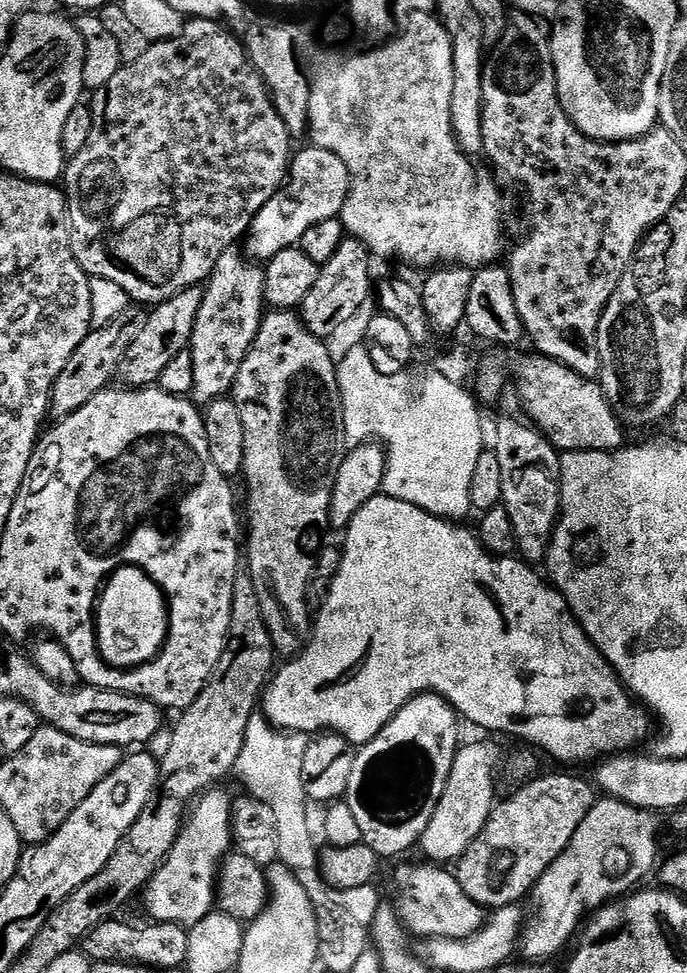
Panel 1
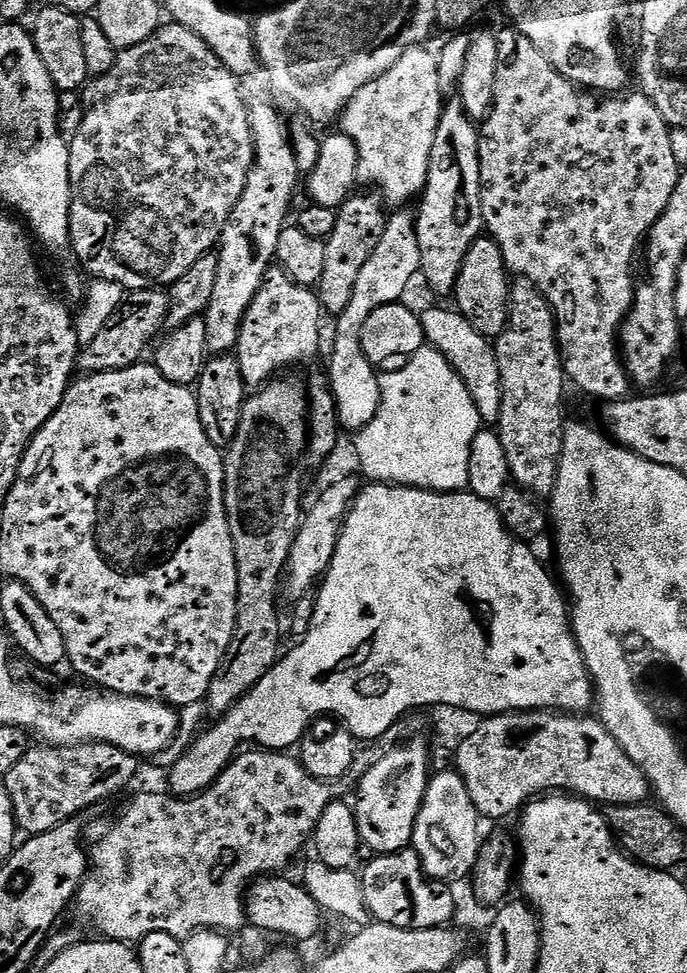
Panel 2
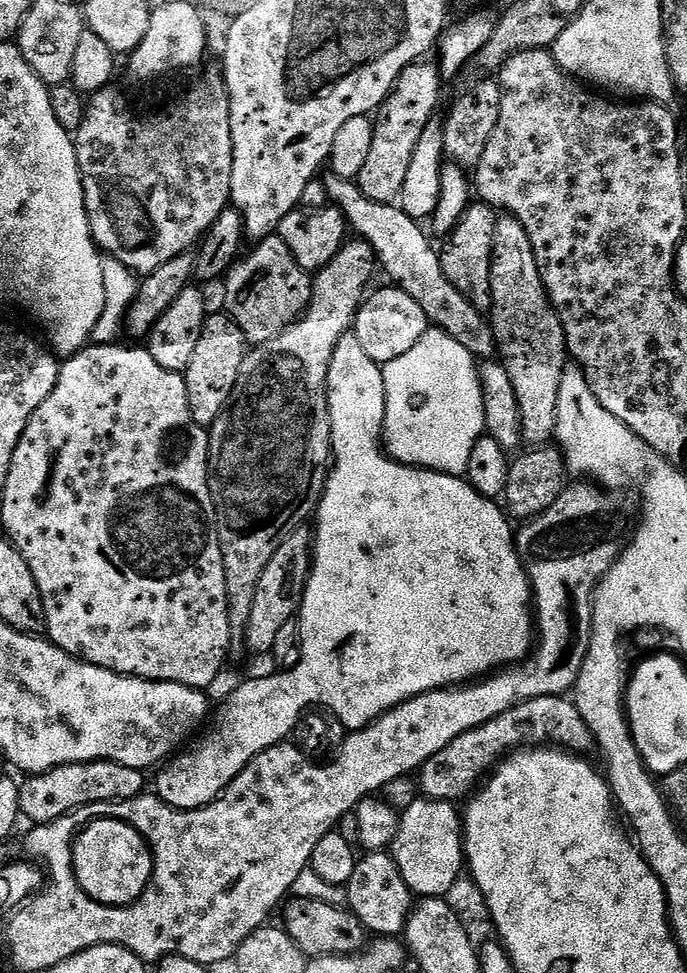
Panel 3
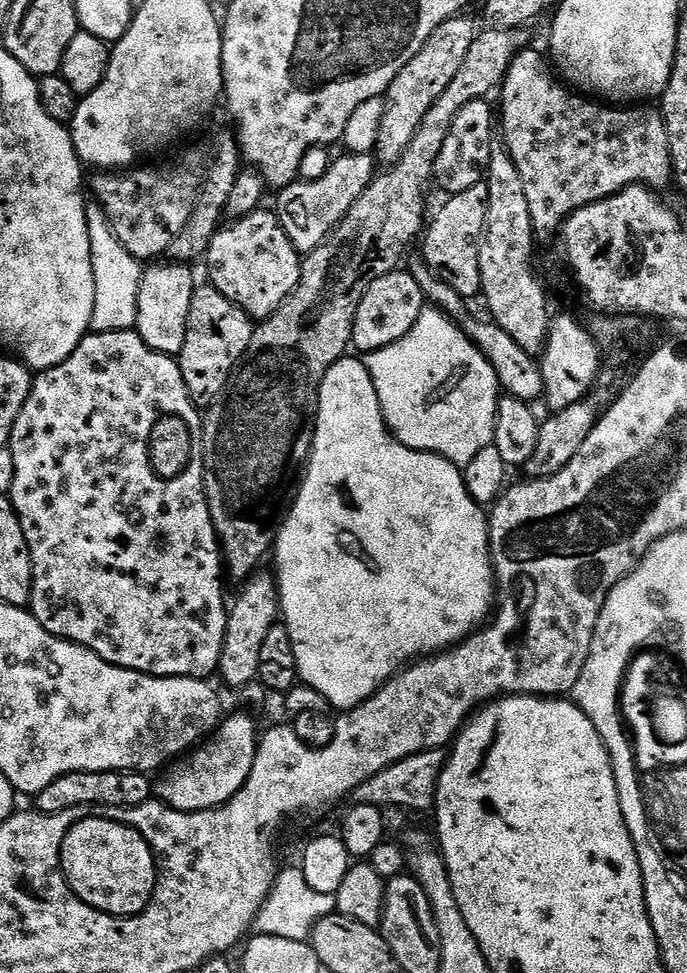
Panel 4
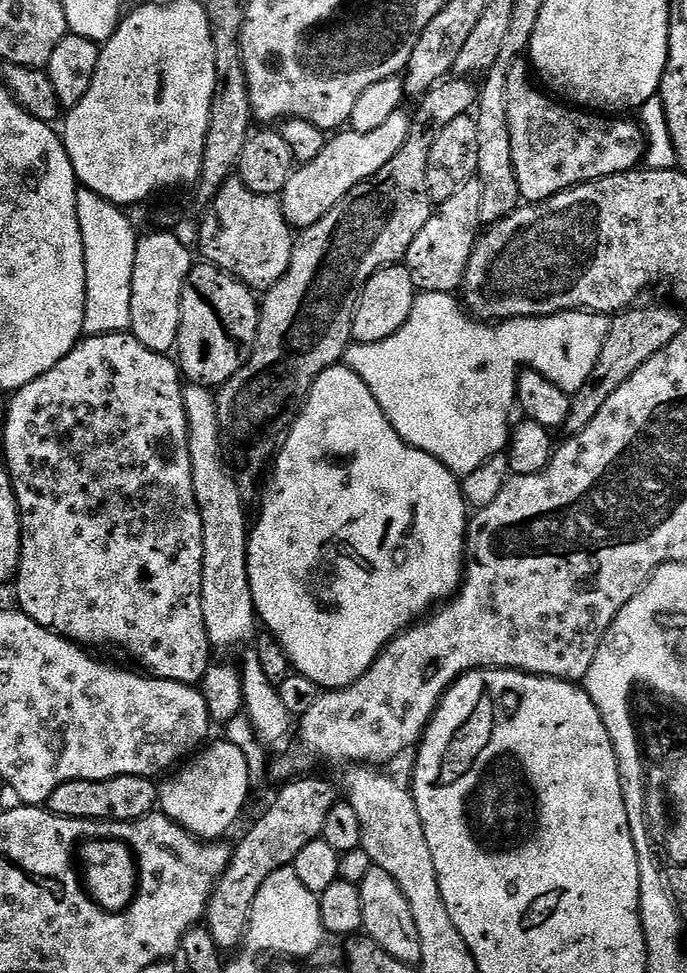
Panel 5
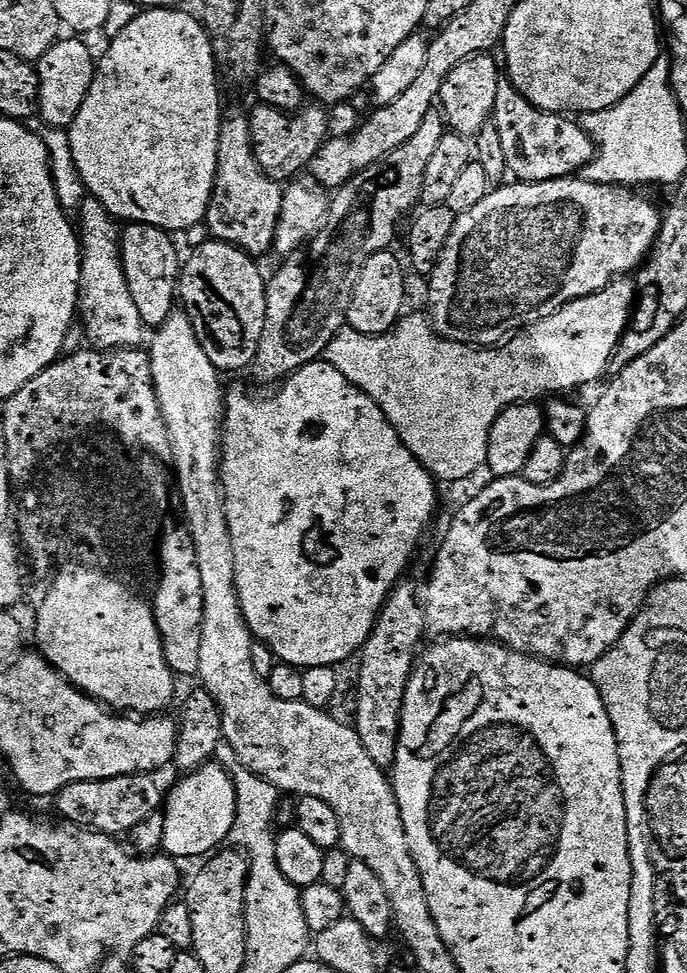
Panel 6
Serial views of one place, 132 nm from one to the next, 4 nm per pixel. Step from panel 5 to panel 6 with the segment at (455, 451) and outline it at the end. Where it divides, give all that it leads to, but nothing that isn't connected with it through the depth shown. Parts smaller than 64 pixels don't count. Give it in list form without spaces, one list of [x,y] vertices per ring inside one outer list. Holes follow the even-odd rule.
[[[620,278],[609,283],[600,292],[563,304],[544,320],[517,331],[511,339],[504,342],[509,344],[479,348],[444,340],[437,332],[432,331],[429,321],[423,315],[405,315],[391,332],[382,336],[363,336],[351,330],[341,330],[332,337],[322,356],[330,367],[352,383],[353,388],[359,388],[365,396],[372,399],[373,404],[380,409],[383,419],[396,432],[400,444],[437,481],[464,480],[467,476],[474,475],[479,468],[485,467],[488,431],[502,410],[506,410],[511,404],[539,401],[539,396],[568,394],[564,392],[580,388],[583,384],[592,384],[604,371],[607,373],[614,350],[624,337],[633,311],[633,281]]]

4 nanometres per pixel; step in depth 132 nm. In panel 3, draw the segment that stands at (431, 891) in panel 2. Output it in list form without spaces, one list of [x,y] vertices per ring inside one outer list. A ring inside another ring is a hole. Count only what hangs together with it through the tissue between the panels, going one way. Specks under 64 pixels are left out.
[[[381,850],[361,855],[356,861],[354,874],[348,879],[346,891],[348,891],[347,907],[364,923],[365,929],[369,933],[376,932],[372,934],[380,938],[396,938],[407,929],[408,917],[411,916],[414,909],[414,893],[406,886],[396,861],[387,851]]]

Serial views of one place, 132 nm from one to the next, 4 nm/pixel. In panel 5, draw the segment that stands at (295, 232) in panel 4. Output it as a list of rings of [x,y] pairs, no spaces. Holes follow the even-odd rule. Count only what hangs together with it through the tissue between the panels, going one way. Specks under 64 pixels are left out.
[[[401,110],[390,114],[390,118],[386,118],[378,130],[337,131],[322,152],[313,161],[299,165],[286,182],[278,197],[284,211],[284,221],[296,230],[314,226],[314,222],[330,214],[330,210],[338,206],[338,202],[342,202],[342,198],[346,198],[354,186],[378,174],[378,170],[382,170],[382,166],[386,166],[386,162],[390,162],[390,158],[394,158],[402,146],[406,146],[406,138],[412,129],[412,116],[406,112]]]

